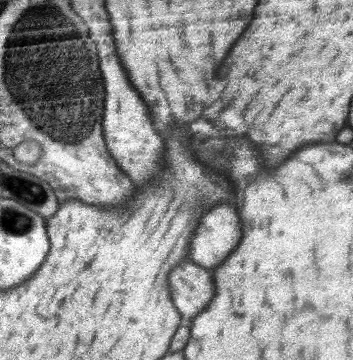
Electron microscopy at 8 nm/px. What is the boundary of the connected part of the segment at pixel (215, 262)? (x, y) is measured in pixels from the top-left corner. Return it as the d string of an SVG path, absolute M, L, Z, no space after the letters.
M228 204L214 206L200 218L190 240L188 258L198 266L214 270L236 250L240 236L242 224L238 212Z

